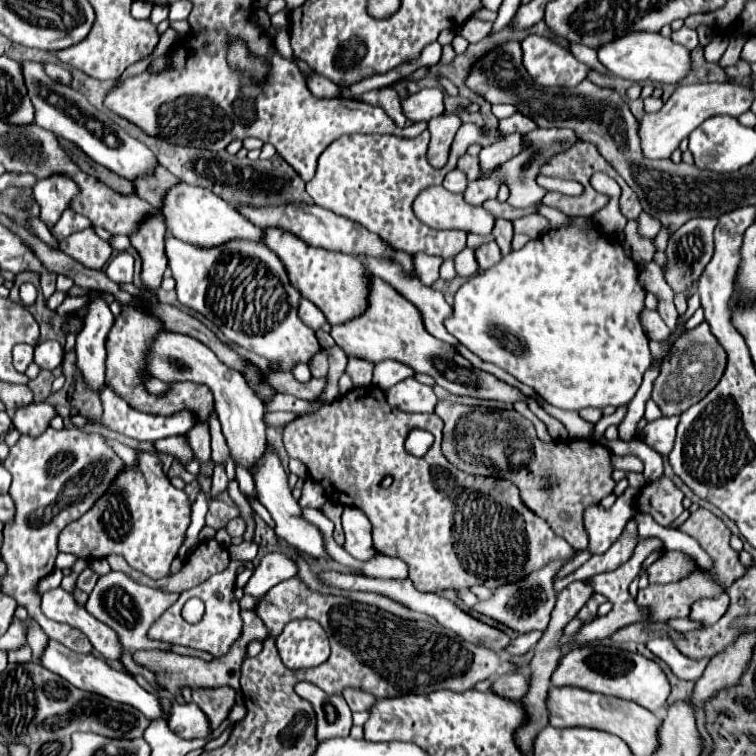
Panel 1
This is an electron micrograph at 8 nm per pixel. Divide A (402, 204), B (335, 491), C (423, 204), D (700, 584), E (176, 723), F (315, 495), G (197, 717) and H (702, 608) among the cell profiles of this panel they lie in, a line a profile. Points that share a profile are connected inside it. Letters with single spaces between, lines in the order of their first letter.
A
B
C
D
E G
F
H

